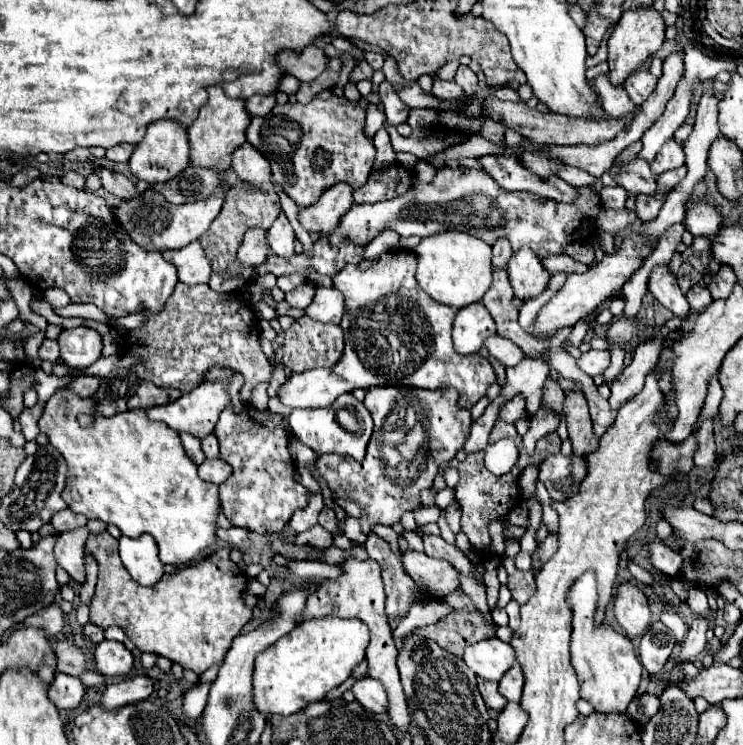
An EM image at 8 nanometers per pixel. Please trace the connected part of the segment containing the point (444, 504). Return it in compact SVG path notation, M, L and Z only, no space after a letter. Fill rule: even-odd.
M445 488L436 494L435 504L439 509L445 509L454 502L455 494L453 489Z

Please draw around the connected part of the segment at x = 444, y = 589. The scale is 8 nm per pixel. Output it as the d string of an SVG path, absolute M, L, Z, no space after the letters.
M404 551L402 563L414 583L432 597L446 597L460 587L458 571L442 559L428 557L424 551Z

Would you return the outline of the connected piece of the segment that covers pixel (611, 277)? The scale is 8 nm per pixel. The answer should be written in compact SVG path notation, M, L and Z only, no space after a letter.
M632 233L620 251L612 253L612 255L606 255L602 259L602 263L598 265L592 265L584 275L570 275L566 279L566 283L558 289L558 293L538 311L536 315L536 323L532 327L532 335L536 337L544 337L556 329L562 329L562 327L572 327L576 321L580 321L582 317L590 315L590 311L594 311L600 303L604 303L610 295L618 293L622 289L622 285L632 277L632 273L636 269L642 267L644 259L642 257L648 257L652 253L652 247L648 245L642 245L640 243L640 237L638 233Z

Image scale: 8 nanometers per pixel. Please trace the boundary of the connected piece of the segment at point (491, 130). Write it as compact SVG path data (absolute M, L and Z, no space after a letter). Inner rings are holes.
M484 119L484 131L480 135L498 143L500 139L504 139L504 127L502 127L502 123L494 123L492 119Z

